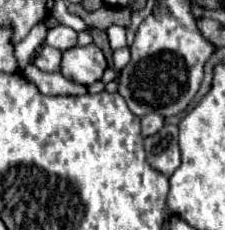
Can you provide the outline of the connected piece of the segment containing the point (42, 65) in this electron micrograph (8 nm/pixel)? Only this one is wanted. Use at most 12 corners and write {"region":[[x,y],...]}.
{"region":[[43,45],[35,67],[47,73],[59,71],[61,51]]}

